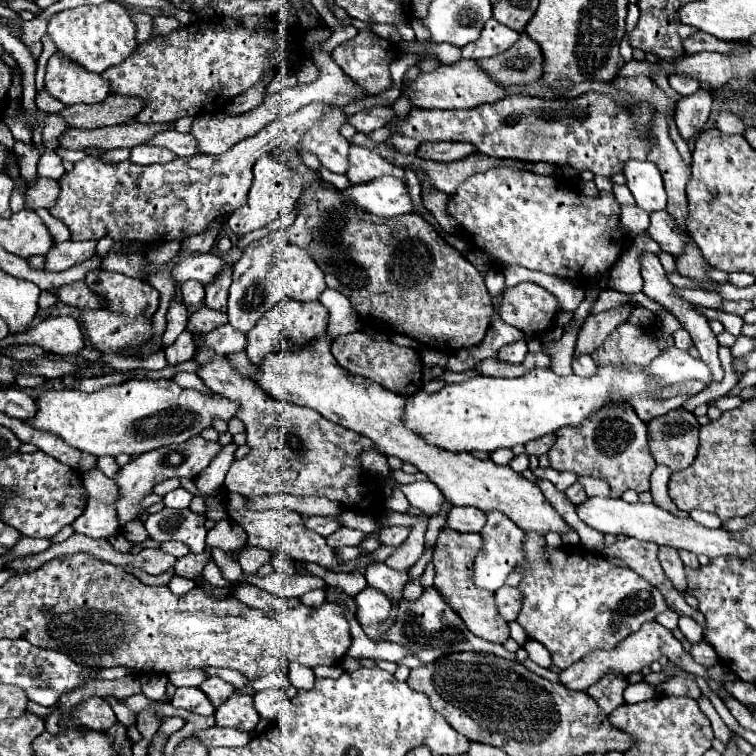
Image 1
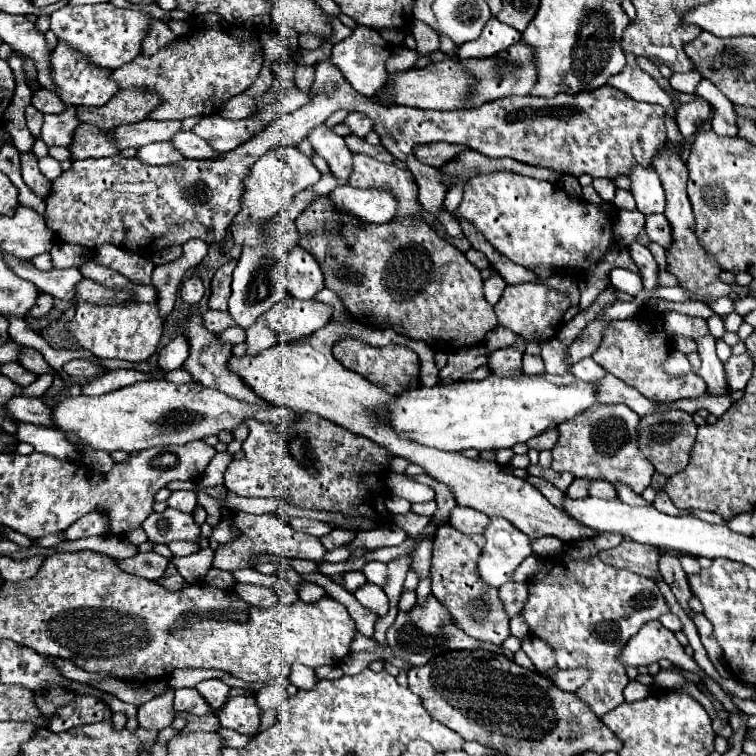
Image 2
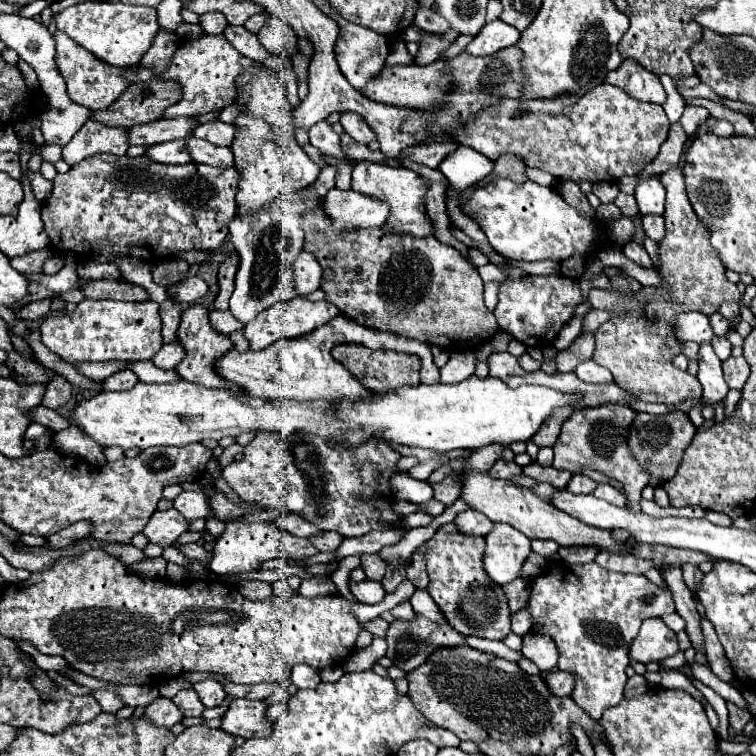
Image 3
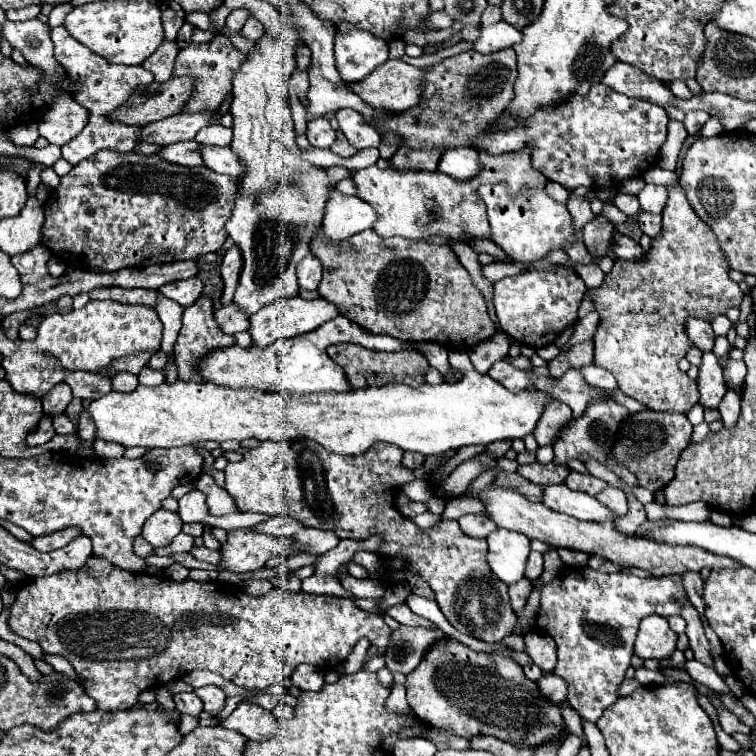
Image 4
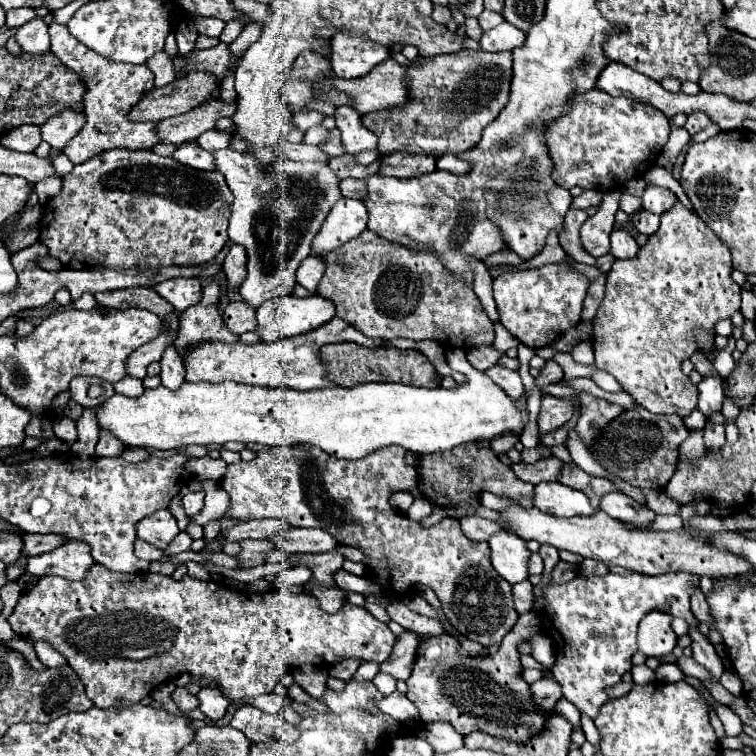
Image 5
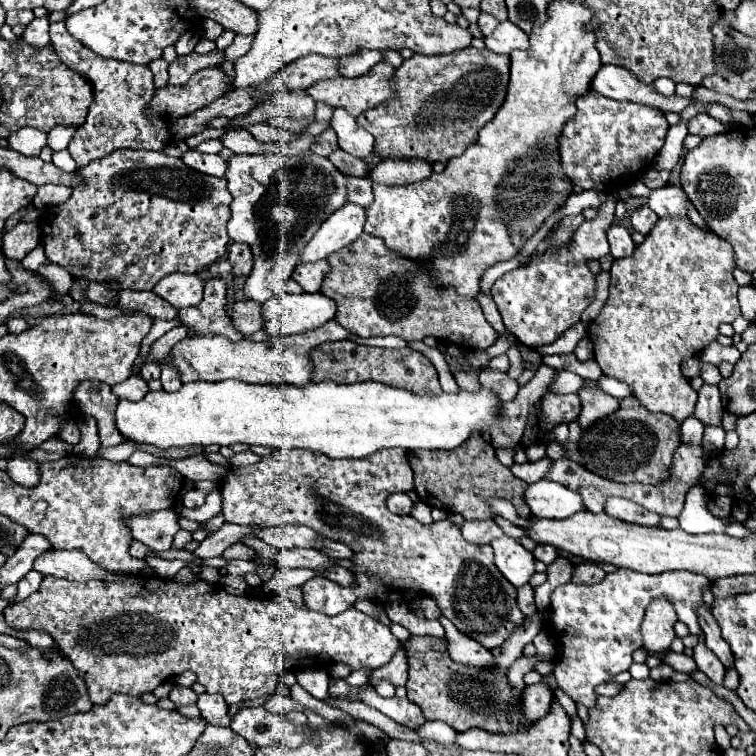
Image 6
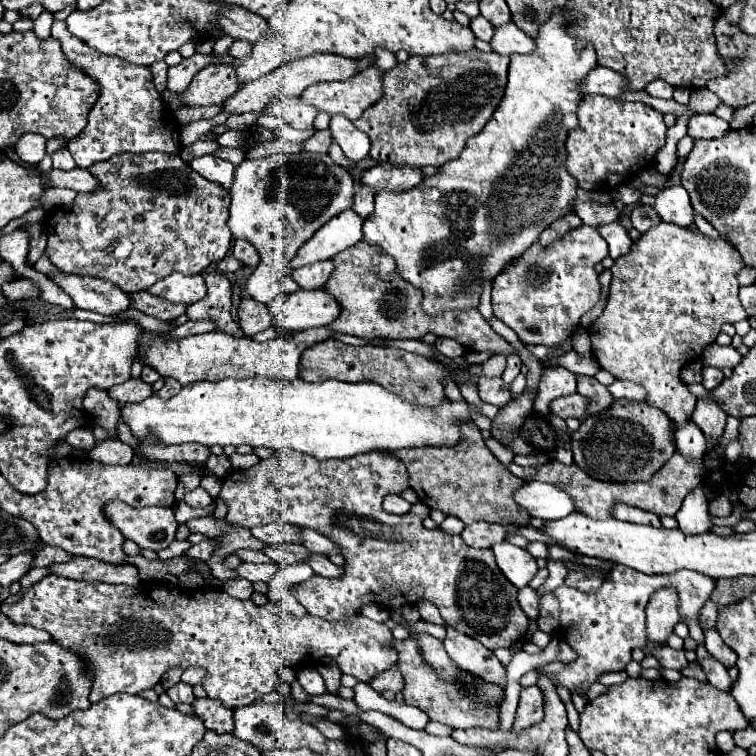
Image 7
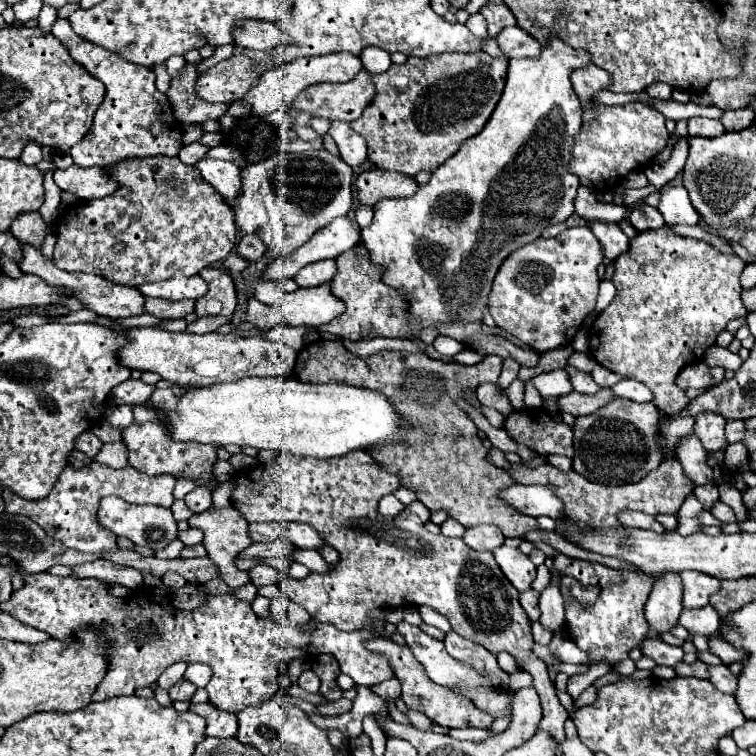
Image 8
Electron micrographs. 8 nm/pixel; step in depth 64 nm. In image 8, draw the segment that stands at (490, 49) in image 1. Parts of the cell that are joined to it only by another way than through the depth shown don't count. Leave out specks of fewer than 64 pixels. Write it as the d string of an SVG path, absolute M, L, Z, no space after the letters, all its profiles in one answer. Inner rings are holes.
M506 26L496 36L496 42L502 54L508 58L532 58L540 54L540 44L518 26Z

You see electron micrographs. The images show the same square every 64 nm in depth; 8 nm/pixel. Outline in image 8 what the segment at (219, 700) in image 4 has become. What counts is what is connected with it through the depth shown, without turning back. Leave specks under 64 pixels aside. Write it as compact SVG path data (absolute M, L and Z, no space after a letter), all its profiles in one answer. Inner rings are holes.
M212 702L190 704L190 710L206 720L206 736L228 738L228 736L234 736L238 730L236 714L220 712L220 708L216 708Z

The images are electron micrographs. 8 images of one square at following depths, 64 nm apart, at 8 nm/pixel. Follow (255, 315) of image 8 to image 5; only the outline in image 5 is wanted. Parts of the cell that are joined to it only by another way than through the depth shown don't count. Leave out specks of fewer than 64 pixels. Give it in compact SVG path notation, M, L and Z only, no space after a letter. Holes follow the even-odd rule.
M230 302L222 312L222 320L232 334L242 334L252 332L256 328L254 314L256 314L254 308L248 306L246 302Z

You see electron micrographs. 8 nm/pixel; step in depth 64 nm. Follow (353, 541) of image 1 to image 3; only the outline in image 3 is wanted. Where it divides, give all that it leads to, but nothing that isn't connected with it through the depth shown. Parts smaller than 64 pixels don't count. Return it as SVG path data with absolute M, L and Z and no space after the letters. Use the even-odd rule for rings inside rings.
M322 532L312 538L312 544L320 552L334 552L342 544L342 540L344 540L344 536L340 536L338 532Z

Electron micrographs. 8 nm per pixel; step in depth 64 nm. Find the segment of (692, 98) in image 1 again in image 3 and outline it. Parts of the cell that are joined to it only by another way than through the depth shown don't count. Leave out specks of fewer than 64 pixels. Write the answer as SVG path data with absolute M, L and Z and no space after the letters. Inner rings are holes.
M686 106L684 114L680 118L680 124L682 124L684 132L688 136L692 136L698 130L698 126L702 126L708 118L710 118L710 114L708 114L706 108L702 108L702 106Z

